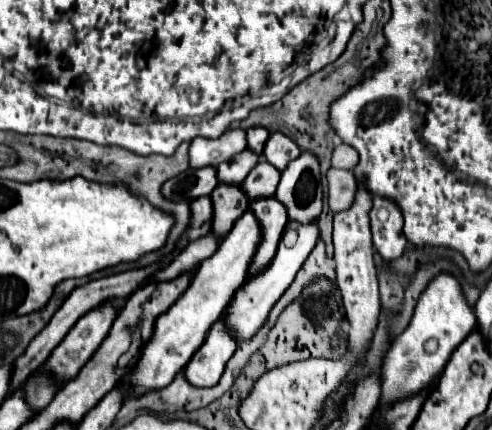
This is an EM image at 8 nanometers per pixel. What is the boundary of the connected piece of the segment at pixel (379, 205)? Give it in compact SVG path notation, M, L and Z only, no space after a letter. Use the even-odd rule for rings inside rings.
M378 196L374 198L374 206L370 210L370 228L374 248L384 262L396 260L404 254L408 242L402 234L402 214L394 202Z

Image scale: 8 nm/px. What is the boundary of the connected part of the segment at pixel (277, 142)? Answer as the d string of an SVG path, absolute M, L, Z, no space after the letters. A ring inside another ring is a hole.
M276 132L268 138L262 154L264 154L266 162L270 162L274 168L278 168L282 172L300 154L300 150L288 136Z

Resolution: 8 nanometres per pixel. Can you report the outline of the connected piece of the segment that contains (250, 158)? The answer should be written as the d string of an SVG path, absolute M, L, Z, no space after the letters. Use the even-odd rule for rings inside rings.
M246 148L246 150L240 152L238 156L234 156L230 162L220 164L220 166L216 168L216 172L218 172L218 182L220 182L220 184L238 184L238 182L242 182L242 180L248 176L248 172L258 164L258 160L260 160L260 158Z

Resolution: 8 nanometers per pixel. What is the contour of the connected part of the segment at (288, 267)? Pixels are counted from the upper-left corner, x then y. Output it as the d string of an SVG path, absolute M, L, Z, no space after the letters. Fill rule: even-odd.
M298 222L286 224L284 234L278 244L278 250L276 250L276 256L270 262L270 266L262 274L248 278L236 290L236 294L232 296L232 300L228 304L228 320L226 322L228 322L228 328L236 340L248 340L250 336L256 334L258 328L262 328L270 308L282 296L282 292L292 284L296 272L300 270L300 266L304 264L304 260L308 258L308 254L312 252L316 242L318 242L318 226L316 224L308 224L308 226L298 224Z

